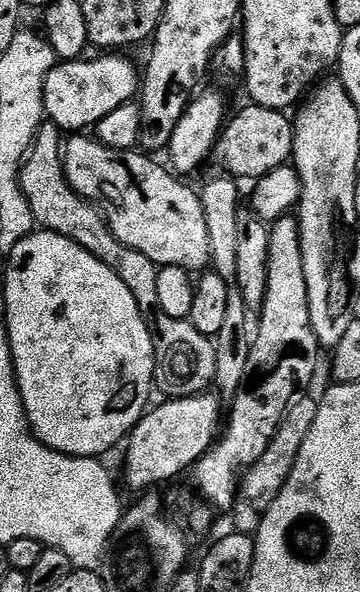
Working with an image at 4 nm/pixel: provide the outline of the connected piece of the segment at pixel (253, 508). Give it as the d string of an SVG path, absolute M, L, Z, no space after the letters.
M298 397L285 411L285 419L281 421L281 427L275 432L267 452L263 452L263 456L259 456L259 460L255 460L248 470L242 473L238 481L237 495L231 511L232 529L238 534L256 535L257 530L263 524L263 516L267 516L271 504L275 504L279 492L291 476L291 468L295 468L299 448L303 448L303 440L307 440L307 432L311 432L311 424L315 424L319 405L318 399L305 397Z

